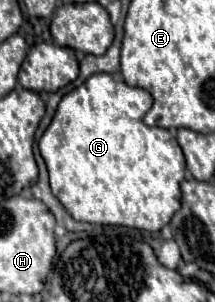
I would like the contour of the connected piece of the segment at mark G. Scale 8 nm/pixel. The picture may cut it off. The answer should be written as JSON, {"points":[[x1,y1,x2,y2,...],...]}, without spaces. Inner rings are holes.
{"points":[[96,73,78,89,64,95,58,111,38,141,40,153,50,173,50,187,56,199,76,221,98,225,122,225,144,231,160,231,182,207,180,183,186,173,186,159,168,129,144,125,144,115,152,107,152,95,144,89,130,87,108,73]]}

